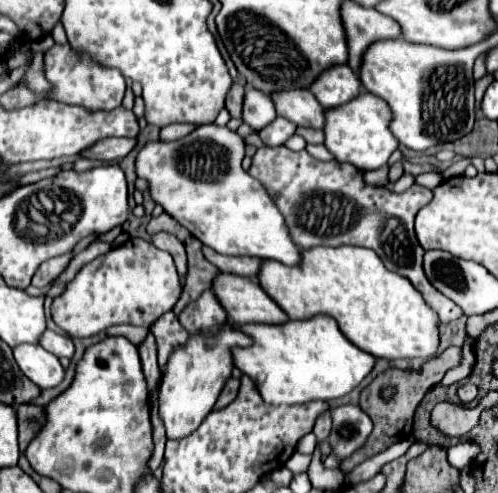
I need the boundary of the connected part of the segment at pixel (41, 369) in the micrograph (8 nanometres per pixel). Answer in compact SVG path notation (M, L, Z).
M18 344L14 348L16 364L38 388L58 386L64 378L64 368L54 354L48 354L40 344Z

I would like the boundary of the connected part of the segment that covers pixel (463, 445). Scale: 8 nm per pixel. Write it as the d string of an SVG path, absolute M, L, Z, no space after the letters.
M460 442L460 444L448 448L448 462L454 468L460 470L460 468L468 466L478 454L480 454L480 446L478 444L474 444L474 442Z

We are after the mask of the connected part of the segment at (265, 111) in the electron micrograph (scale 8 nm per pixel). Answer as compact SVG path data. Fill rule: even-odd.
M248 88L244 94L244 110L242 110L242 120L252 126L254 130L262 130L266 124L270 124L276 118L274 104L264 92L256 88Z

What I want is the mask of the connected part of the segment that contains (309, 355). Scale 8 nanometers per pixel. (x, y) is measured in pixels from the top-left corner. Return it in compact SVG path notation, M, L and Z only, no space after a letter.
M332 316L288 320L288 324L236 324L252 336L252 346L232 348L232 362L248 374L266 404L304 404L312 400L334 400L354 390L370 374L374 358L350 344Z

